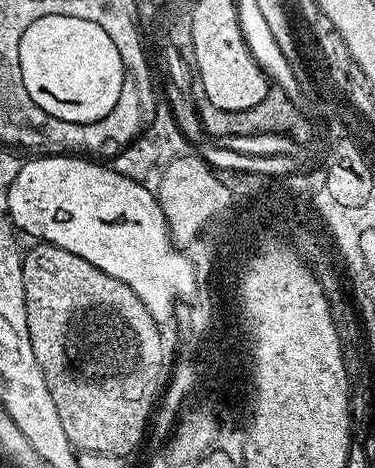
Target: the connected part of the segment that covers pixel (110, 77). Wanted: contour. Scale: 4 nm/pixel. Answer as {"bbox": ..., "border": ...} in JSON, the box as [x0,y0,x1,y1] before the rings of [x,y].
{"bbox":[22,16,121,120],"border":[[[54,16],[35,24],[24,36],[22,68],[42,101],[56,115],[68,113],[73,120],[95,120],[95,116],[113,110],[121,97],[121,56],[113,40],[91,21]]]}

